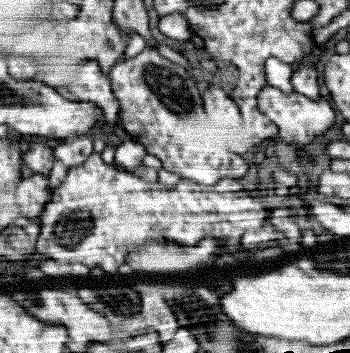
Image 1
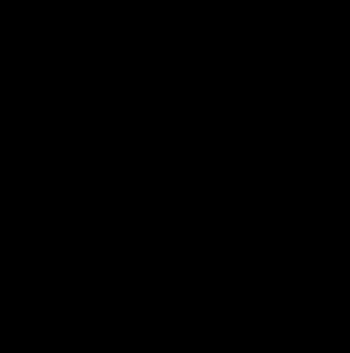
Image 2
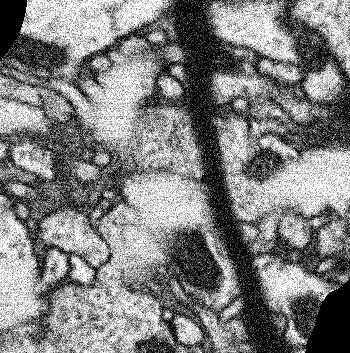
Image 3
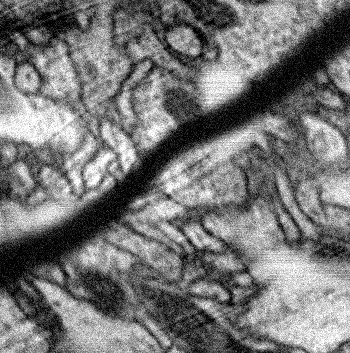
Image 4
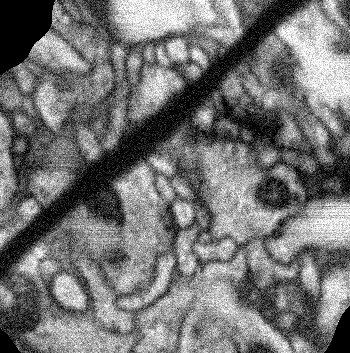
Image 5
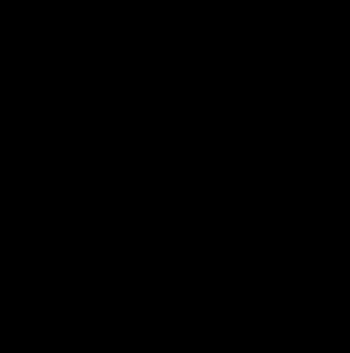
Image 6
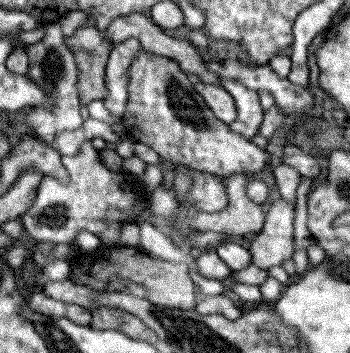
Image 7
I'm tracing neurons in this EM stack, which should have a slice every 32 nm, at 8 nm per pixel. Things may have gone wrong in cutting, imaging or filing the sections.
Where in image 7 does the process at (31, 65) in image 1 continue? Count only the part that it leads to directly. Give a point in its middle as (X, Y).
(17, 63)

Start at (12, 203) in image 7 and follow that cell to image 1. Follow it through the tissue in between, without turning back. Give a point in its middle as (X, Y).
(32, 195)

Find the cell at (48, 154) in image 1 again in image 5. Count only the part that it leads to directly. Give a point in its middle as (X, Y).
(264, 269)

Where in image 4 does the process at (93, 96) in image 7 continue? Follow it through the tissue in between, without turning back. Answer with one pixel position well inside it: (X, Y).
(100, 63)

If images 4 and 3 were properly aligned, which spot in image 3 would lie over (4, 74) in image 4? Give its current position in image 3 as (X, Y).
(293, 331)

